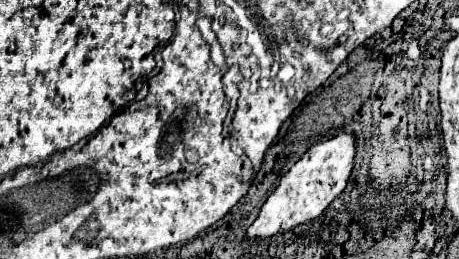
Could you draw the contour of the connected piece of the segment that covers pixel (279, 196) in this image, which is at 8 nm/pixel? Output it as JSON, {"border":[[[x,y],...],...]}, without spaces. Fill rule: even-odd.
{"border":[[[340,133],[324,143],[310,147],[302,159],[280,179],[276,191],[266,199],[260,209],[258,219],[248,227],[246,239],[270,239],[274,235],[282,235],[292,231],[294,227],[308,223],[324,213],[324,209],[340,195],[348,183],[354,161],[354,137],[350,133]]]}

